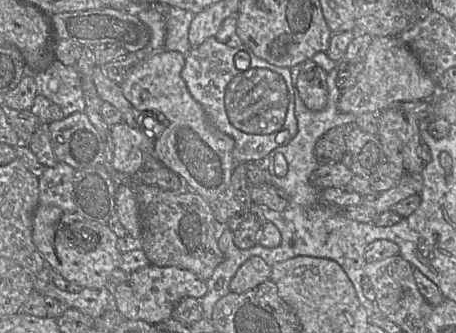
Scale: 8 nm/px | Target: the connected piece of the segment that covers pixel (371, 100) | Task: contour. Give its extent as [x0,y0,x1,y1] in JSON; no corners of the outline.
[337,36,438,116]

